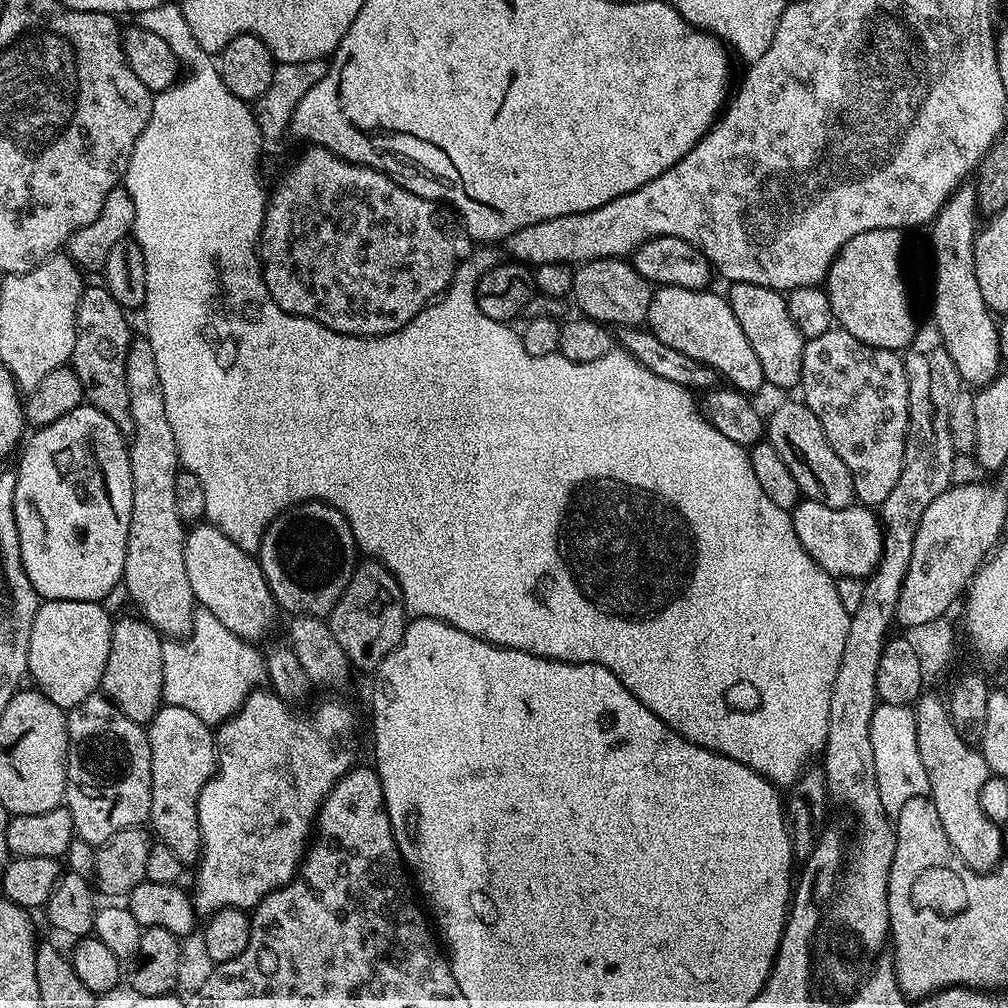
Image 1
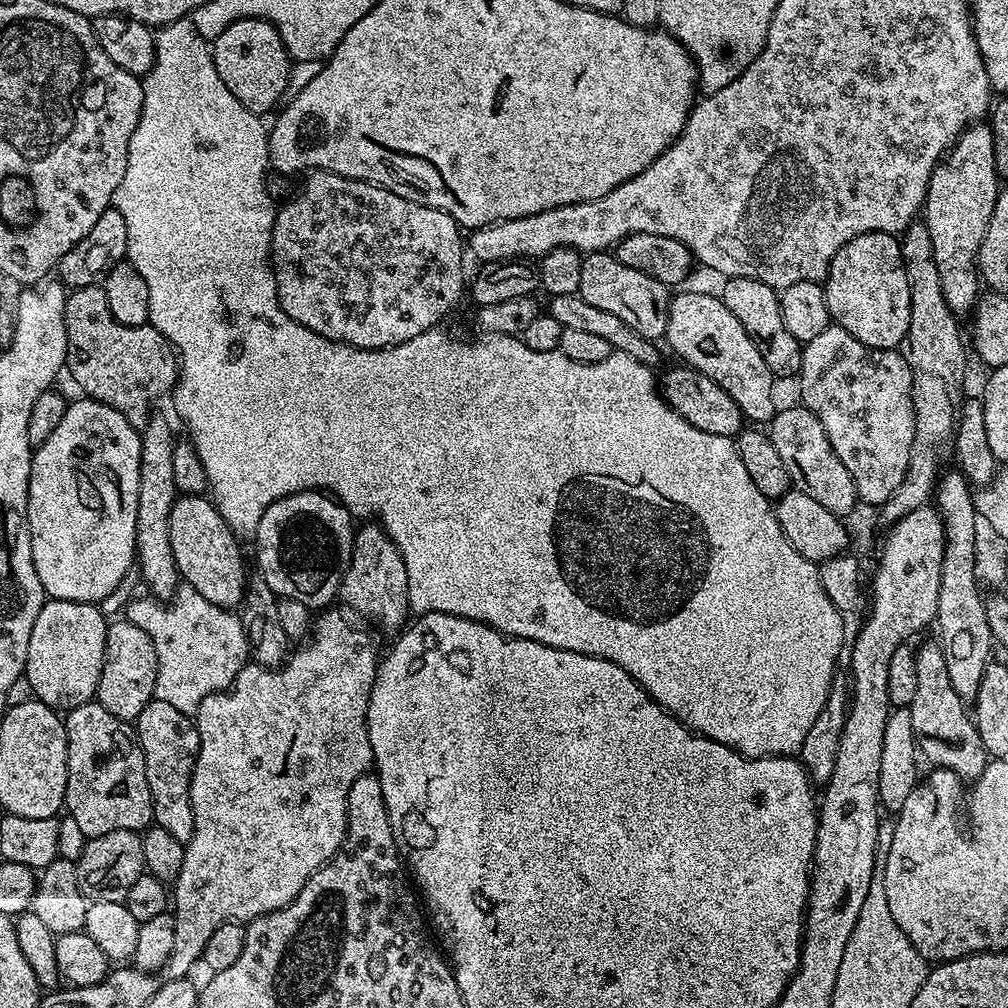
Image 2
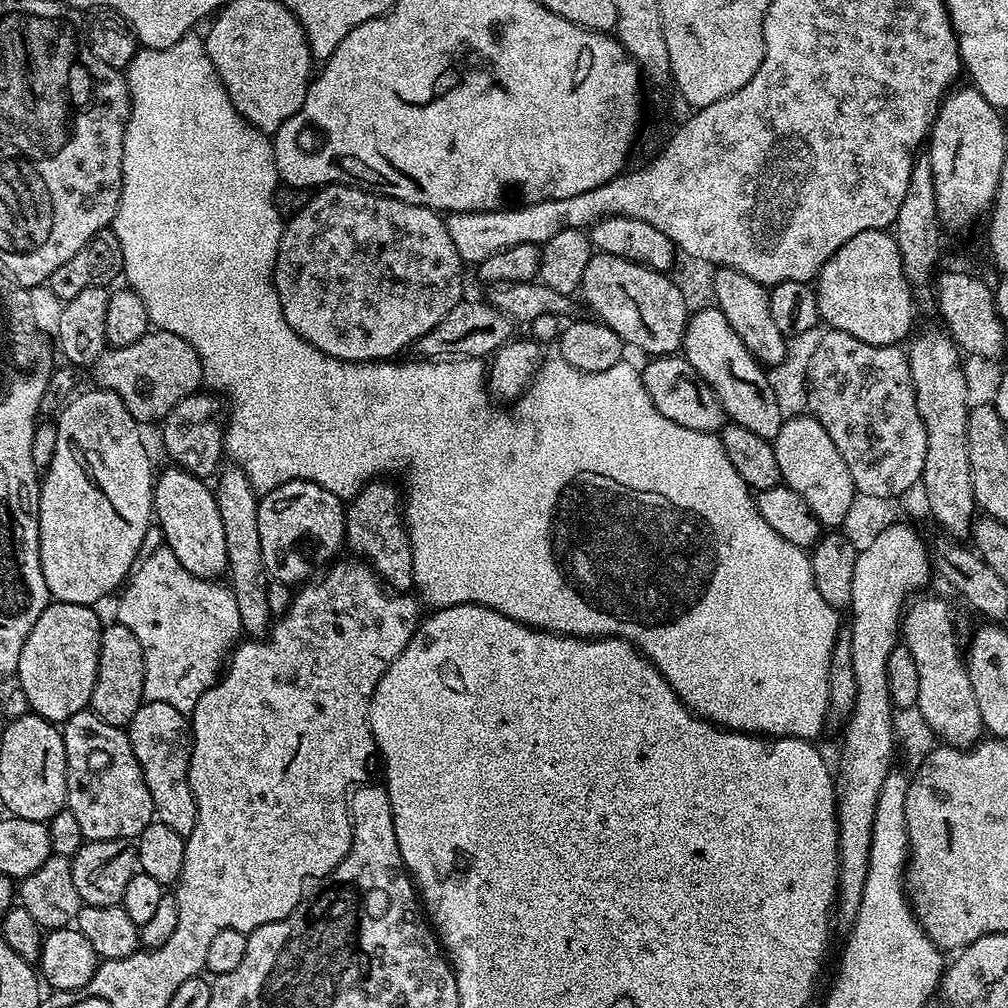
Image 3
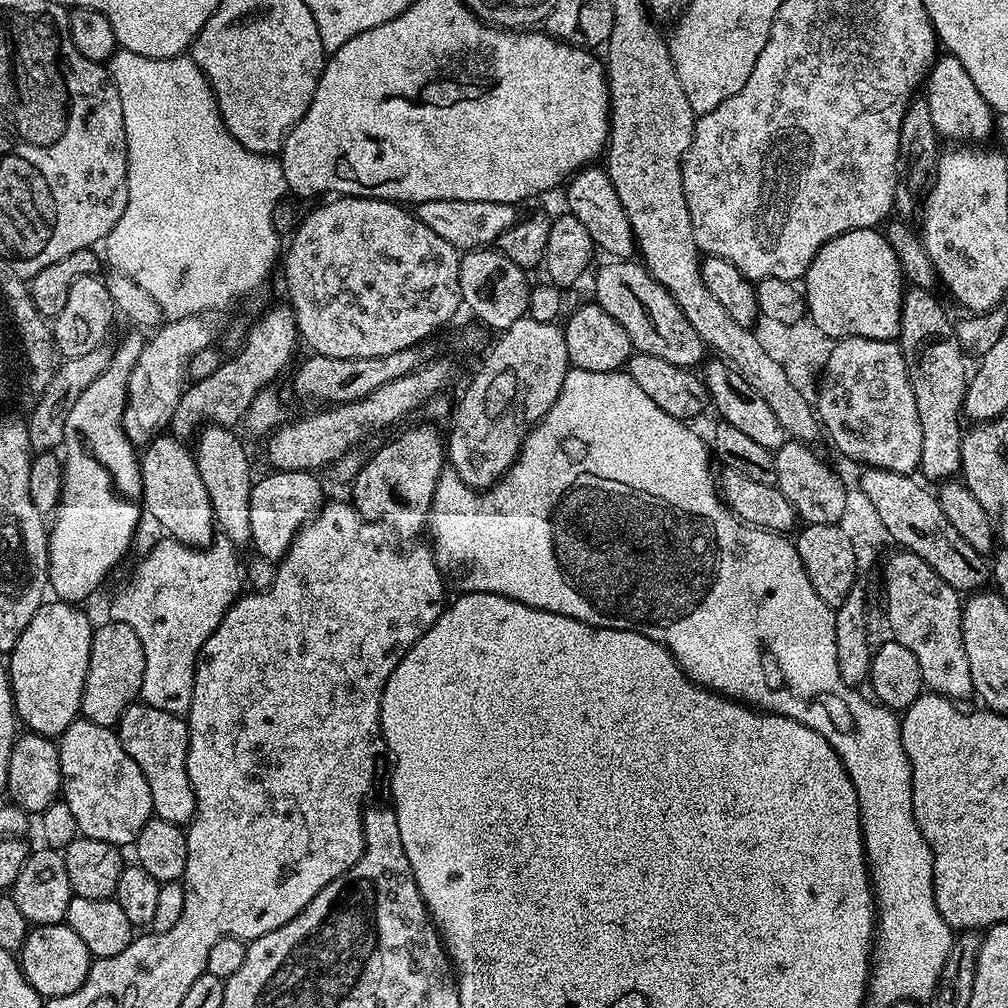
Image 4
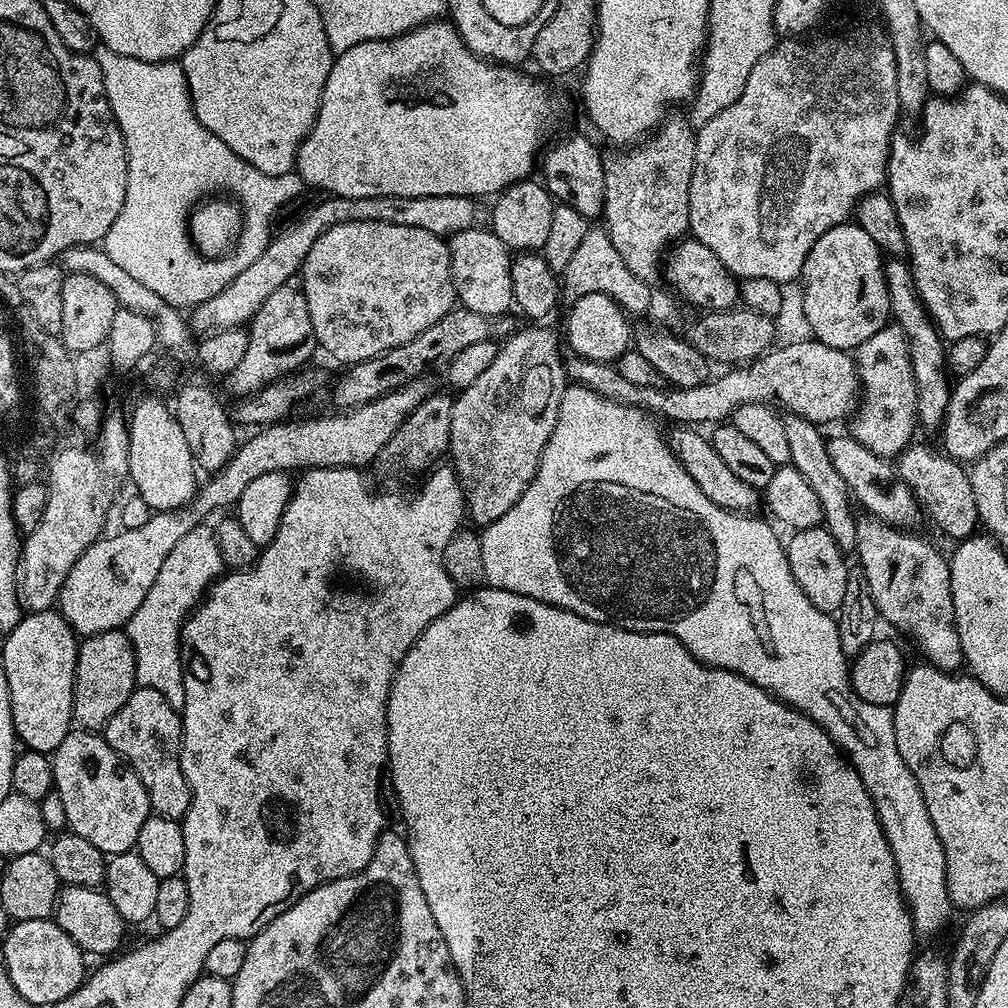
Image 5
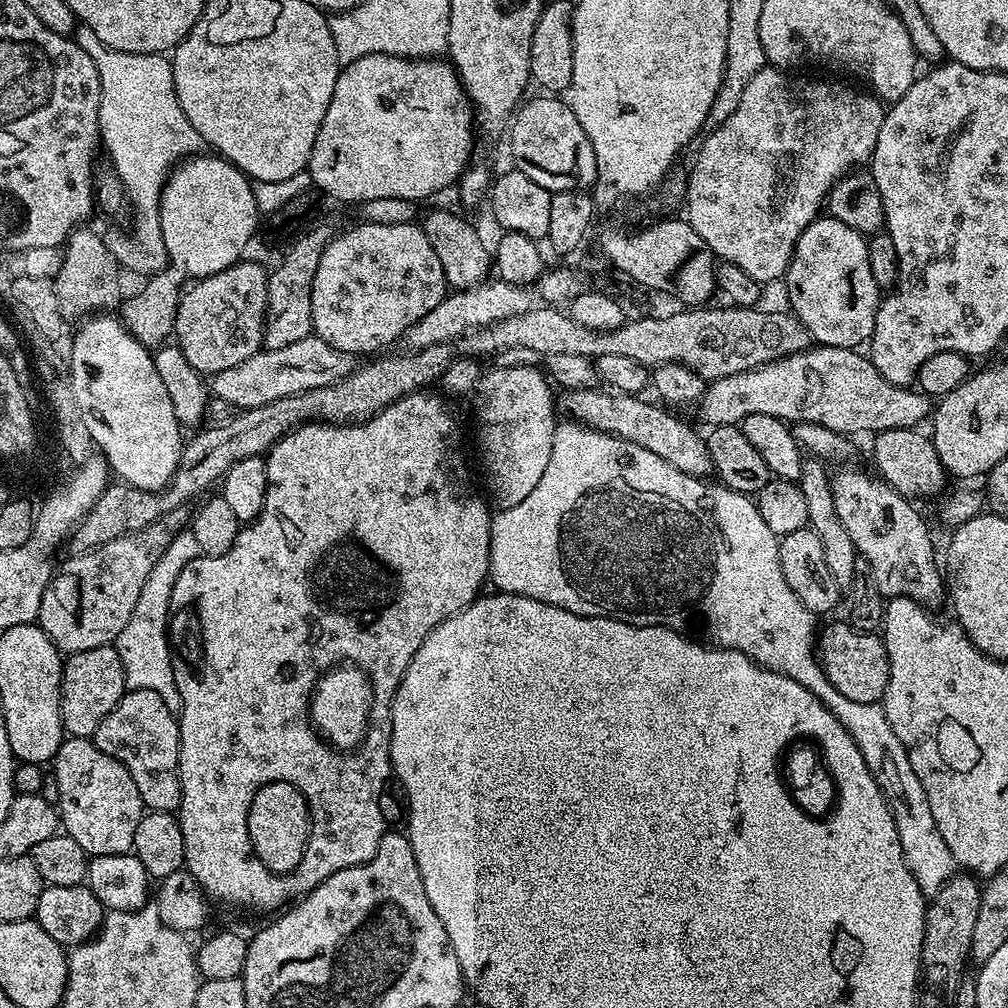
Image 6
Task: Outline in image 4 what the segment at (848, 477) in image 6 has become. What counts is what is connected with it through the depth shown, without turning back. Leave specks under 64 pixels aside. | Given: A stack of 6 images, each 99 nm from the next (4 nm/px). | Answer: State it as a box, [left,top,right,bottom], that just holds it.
[884,550,973,702]

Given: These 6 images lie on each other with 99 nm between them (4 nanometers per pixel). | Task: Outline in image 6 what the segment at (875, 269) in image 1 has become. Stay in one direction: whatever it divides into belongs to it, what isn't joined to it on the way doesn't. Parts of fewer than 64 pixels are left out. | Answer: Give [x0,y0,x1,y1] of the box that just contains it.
[782,214,882,349]

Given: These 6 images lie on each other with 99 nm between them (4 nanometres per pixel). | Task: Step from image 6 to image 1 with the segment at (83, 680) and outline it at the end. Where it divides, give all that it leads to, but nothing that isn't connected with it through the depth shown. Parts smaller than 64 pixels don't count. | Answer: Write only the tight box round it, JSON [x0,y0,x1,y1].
[100,615,162,726]

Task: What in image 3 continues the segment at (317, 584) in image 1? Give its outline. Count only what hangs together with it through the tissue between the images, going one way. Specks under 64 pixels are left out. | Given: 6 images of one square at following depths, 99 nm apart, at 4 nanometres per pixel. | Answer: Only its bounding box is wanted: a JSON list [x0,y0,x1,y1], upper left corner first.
[257,480,346,586]

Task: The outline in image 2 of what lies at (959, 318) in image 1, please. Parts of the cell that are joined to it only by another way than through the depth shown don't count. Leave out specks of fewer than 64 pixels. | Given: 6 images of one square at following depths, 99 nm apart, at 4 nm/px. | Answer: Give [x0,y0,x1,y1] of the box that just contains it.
[922,122,1002,314]

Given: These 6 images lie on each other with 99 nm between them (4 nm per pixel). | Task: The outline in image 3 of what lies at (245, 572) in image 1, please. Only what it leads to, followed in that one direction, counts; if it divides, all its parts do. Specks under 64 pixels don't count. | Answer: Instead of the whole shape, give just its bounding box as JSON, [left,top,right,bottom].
[152,466,228,580]

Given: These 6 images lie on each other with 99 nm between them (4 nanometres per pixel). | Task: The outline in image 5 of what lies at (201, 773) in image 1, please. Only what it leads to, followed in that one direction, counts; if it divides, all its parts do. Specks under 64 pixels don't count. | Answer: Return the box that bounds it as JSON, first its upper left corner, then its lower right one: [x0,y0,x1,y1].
[102,686,192,822]

